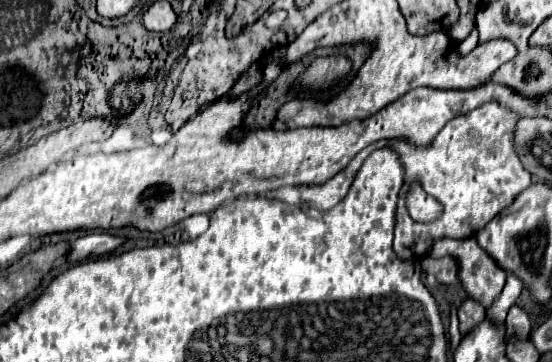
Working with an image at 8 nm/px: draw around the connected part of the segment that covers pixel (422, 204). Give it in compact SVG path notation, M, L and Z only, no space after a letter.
M412 185L406 205L408 205L410 217L420 223L428 223L440 215L440 203L434 197L430 197L428 193L424 193L424 189L420 189L420 185Z

